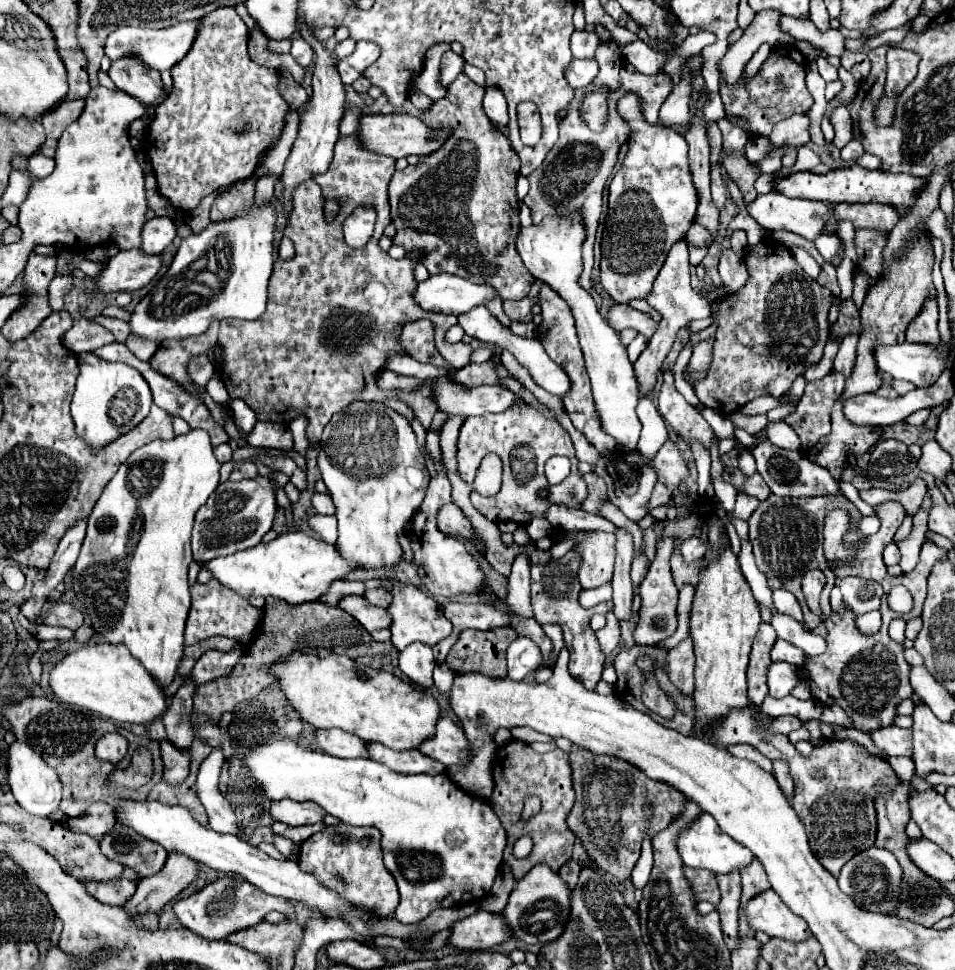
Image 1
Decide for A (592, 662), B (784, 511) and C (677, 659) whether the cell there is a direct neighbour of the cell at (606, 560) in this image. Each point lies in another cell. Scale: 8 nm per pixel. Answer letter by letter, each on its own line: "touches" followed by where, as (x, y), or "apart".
A: touches (579, 568)
B: apart
C: apart

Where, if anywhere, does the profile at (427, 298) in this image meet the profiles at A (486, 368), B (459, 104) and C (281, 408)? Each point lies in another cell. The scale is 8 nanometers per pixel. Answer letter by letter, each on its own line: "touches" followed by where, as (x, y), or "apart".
A: apart
B: touches (470, 281)
C: touches (427, 309)

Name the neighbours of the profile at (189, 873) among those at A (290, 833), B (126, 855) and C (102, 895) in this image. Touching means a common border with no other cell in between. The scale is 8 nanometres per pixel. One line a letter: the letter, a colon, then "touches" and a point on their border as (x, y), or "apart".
A: apart
B: touches (159, 871)
C: touches (131, 897)

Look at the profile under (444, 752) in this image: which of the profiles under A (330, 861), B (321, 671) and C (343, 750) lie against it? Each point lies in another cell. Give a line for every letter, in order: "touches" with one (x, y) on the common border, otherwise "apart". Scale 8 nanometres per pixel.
A: apart
B: touches (432, 736)
C: apart

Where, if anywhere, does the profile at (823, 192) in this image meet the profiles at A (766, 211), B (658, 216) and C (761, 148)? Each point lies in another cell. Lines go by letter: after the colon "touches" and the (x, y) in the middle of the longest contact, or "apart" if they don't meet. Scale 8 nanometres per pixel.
A: touches (800, 197)
B: apart
C: apart

